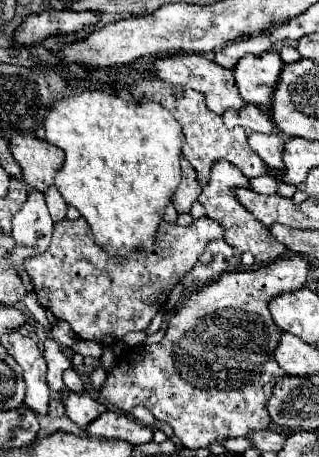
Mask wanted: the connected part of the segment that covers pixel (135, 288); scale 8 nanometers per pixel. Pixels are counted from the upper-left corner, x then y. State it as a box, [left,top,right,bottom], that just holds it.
[25,218,223,344]

